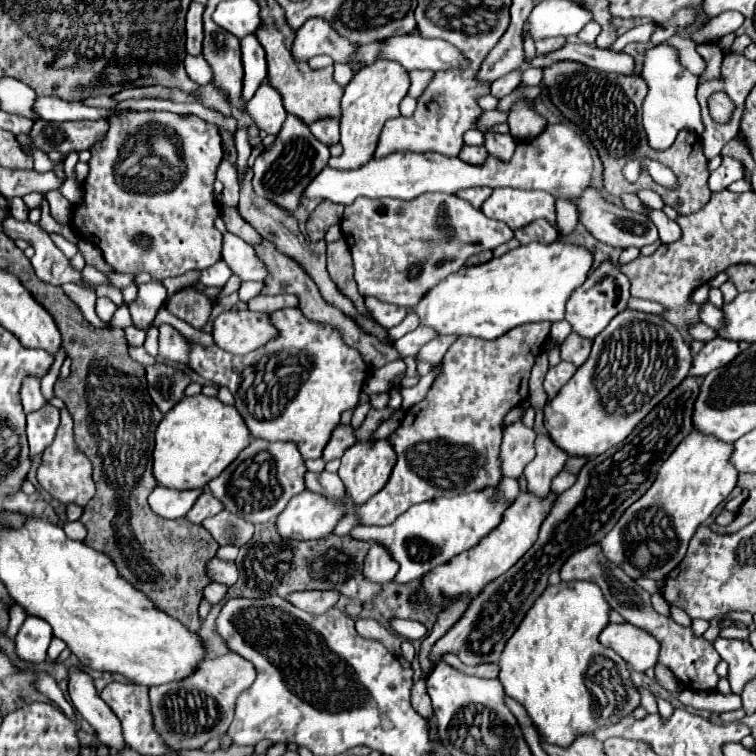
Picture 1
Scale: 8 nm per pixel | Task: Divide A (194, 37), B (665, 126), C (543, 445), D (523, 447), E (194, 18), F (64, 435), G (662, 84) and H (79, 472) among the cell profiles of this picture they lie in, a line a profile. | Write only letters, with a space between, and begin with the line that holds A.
A E
B G
C
D
F H

